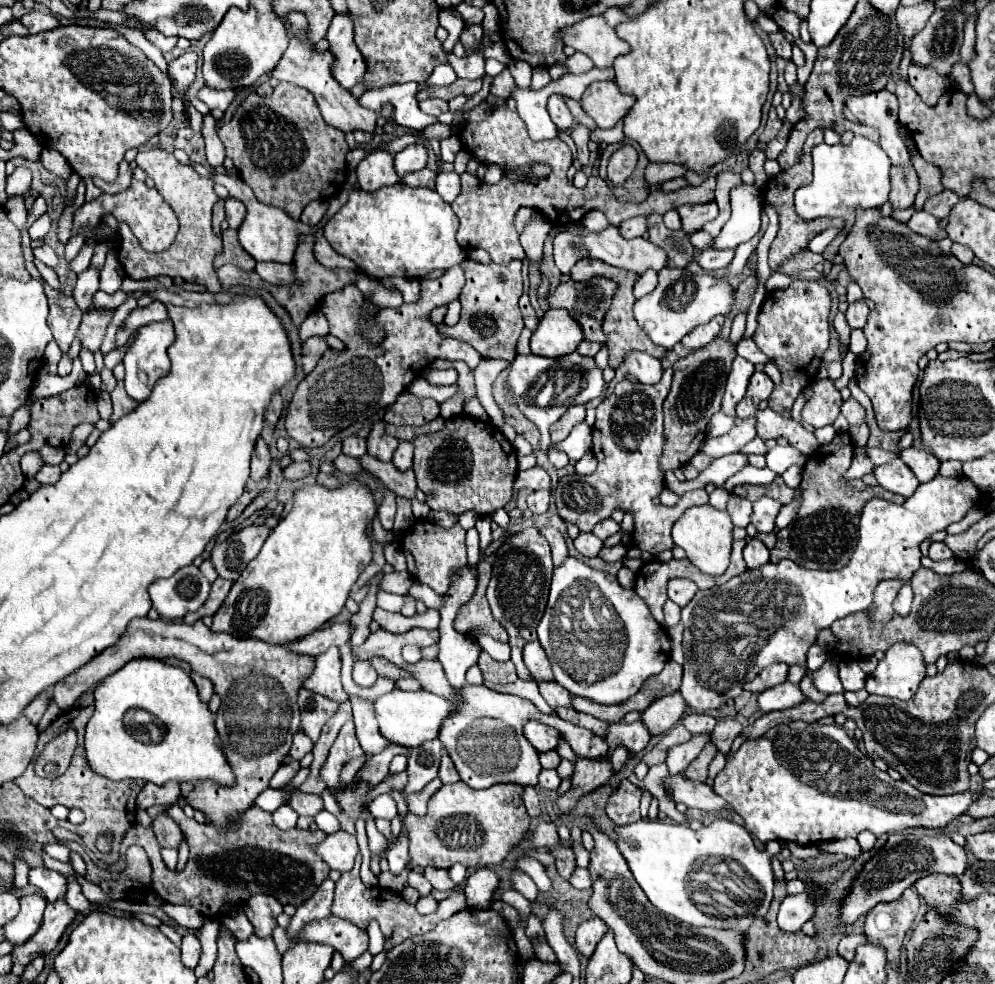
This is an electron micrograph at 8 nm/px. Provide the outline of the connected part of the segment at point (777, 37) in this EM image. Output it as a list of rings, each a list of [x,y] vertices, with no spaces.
[[[776,32],[776,34],[770,34],[770,40],[772,40],[772,44],[774,44],[774,48],[776,48],[776,54],[780,56],[780,58],[786,58],[786,60],[790,60],[790,48],[792,48],[792,44],[780,34],[780,32]]]

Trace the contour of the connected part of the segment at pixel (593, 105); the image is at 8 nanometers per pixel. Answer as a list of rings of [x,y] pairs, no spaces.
[[[614,80],[592,82],[580,100],[584,112],[590,118],[594,118],[594,122],[600,128],[612,128],[618,120],[622,120],[628,114],[634,102],[636,98],[620,92]]]

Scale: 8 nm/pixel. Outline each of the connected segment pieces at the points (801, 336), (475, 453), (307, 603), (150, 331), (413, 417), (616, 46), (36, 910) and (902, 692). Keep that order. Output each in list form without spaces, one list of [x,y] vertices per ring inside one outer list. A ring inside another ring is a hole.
[[[798,280],[790,288],[774,290],[766,296],[758,316],[758,330],[752,340],[766,356],[770,356],[770,362],[774,362],[782,372],[782,384],[776,386],[770,396],[772,410],[790,410],[800,390],[814,380],[822,362],[822,354],[828,348],[828,312],[830,294],[818,282]]]
[[[460,414],[446,420],[442,430],[414,438],[414,448],[414,472],[418,488],[426,494],[426,504],[432,510],[444,510],[456,516],[466,510],[476,510],[480,516],[486,516],[510,502],[512,480],[518,472],[518,462],[512,444],[492,424]]]
[[[358,478],[344,480],[338,488],[326,488],[322,484],[306,484],[294,492],[294,506],[286,518],[270,532],[258,556],[246,566],[240,578],[234,582],[228,598],[214,614],[212,632],[250,632],[250,638],[260,638],[264,642],[286,644],[314,632],[324,622],[334,618],[350,594],[350,588],[372,562],[372,538],[366,534],[368,524],[374,522],[378,514],[378,502],[374,500],[370,488]],[[258,590],[266,592],[268,600],[258,602]]]
[[[170,320],[152,322],[152,324],[146,324],[146,326],[140,328],[138,338],[132,342],[132,346],[128,348],[128,352],[124,356],[124,366],[126,366],[124,386],[126,386],[126,392],[132,400],[144,402],[150,396],[152,386],[156,384],[156,380],[162,378],[168,372],[170,360],[168,360],[166,350],[172,344],[172,340],[174,340],[174,328],[172,328]]]
[[[410,390],[402,392],[394,404],[390,404],[384,412],[384,420],[388,424],[408,424],[420,426],[428,420],[434,420],[440,414],[438,402],[430,398],[418,398]]]
[[[602,16],[584,18],[572,26],[562,28],[560,38],[566,46],[586,54],[600,70],[612,68],[616,56],[628,52],[628,42],[620,40],[614,28],[608,26]]]
[[[30,894],[20,898],[20,912],[14,920],[4,924],[4,940],[12,946],[20,946],[28,942],[42,926],[42,916],[46,908],[46,900],[40,894]]]
[[[894,644],[866,678],[866,690],[878,696],[910,700],[924,676],[926,666],[920,650],[912,644]]]

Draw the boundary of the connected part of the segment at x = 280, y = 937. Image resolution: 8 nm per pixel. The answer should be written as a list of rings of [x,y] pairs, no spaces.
[[[276,928],[276,932],[274,932],[274,942],[276,942],[276,948],[278,948],[278,952],[280,954],[284,954],[286,952],[286,948],[290,948],[290,938],[288,938],[288,934],[286,934],[286,930],[284,928]]]

